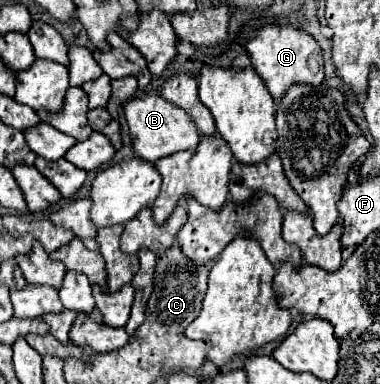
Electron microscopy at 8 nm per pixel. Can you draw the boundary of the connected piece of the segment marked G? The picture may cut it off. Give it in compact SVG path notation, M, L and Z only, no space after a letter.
M267 24L267 26L259 28L257 36L247 42L247 50L251 54L251 64L253 64L255 72L259 72L259 76L267 84L275 102L283 96L283 92L285 92L285 88L289 88L289 84L295 84L295 82L321 84L323 82L323 76L325 76L323 54L321 54L317 40L311 34L297 30L289 24L285 24L285 26Z

